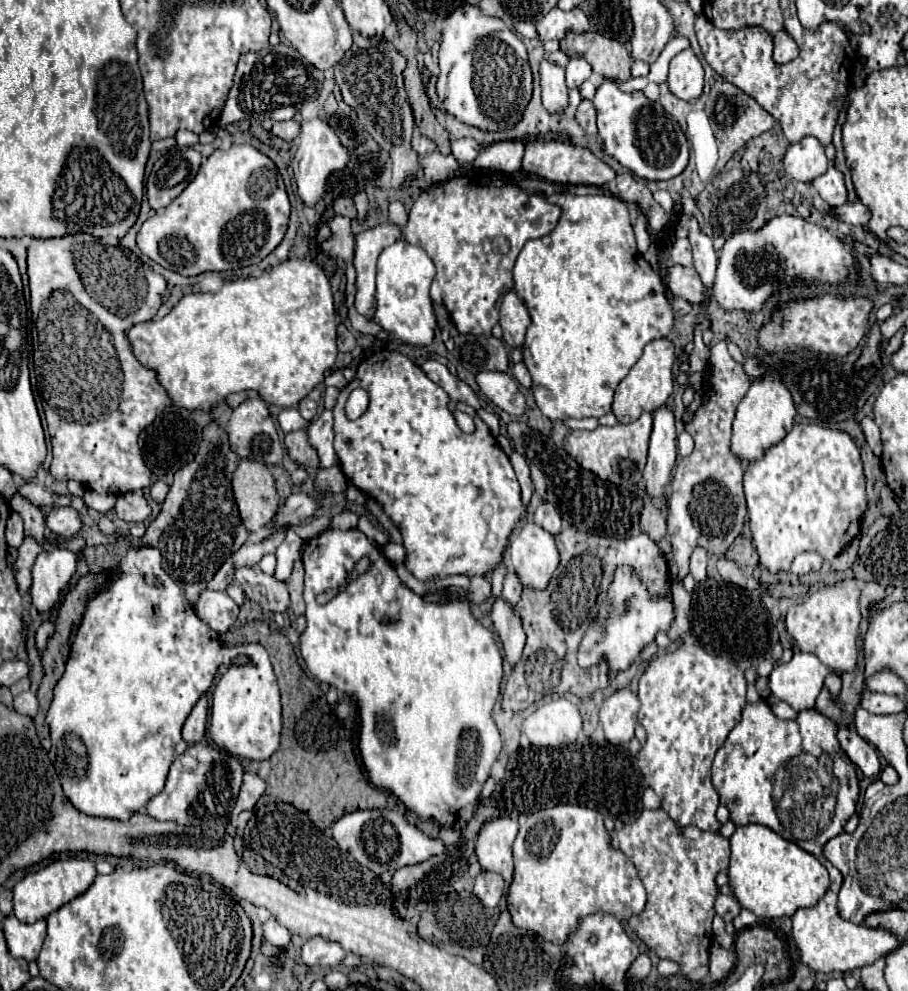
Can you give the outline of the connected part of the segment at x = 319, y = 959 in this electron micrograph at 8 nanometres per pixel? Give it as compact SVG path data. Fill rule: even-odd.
M313 937L303 945L301 957L309 967L337 967L345 959L345 949L325 937Z

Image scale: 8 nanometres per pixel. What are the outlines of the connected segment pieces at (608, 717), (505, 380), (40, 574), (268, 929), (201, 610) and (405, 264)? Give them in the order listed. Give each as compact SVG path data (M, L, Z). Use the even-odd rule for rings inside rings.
M629 687L617 689L613 695L605 697L601 705L599 721L609 743L621 745L633 737L639 707L641 701L637 693L633 693Z
M481 371L475 379L479 389L505 413L521 415L525 411L525 397L521 395L517 381L509 373Z
M67 549L43 551L37 555L33 565L33 585L29 589L37 611L49 611L57 603L61 591L75 573L75 563L75 553Z
M271 919L271 921L267 921L265 925L263 925L263 929L265 929L265 941L267 943L271 943L271 945L275 945L275 947L281 947L281 949L287 949L289 945L291 945L291 933L289 933L289 929L285 929L281 923L277 923L275 919Z
M205 589L195 605L195 613L219 635L223 635L235 623L239 605L225 591Z
M405 239L389 245L377 261L377 311L375 321L395 335L395 339L411 345L429 345L435 335L435 315L429 297L429 285L435 277L435 265L429 255Z

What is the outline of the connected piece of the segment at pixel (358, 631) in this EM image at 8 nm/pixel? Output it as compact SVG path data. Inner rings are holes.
M359 529L321 531L303 543L301 561L305 565L307 603L307 629L301 633L301 655L313 677L343 689L357 703L361 719L359 753L371 783L395 793L421 819L431 817L441 825L461 829L473 815L477 795L501 751L501 735L491 719L491 711L499 697L503 657L493 633L473 617L465 589L445 587L439 591L439 597L447 595L443 603L429 601L427 595L417 595L399 579L383 547L375 545ZM363 555L371 557L373 567L327 605L317 605L317 593L345 583L347 569Z

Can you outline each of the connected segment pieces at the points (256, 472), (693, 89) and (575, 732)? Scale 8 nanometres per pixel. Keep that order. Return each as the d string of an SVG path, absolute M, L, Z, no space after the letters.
M239 459L231 485L243 525L249 533L257 533L279 509L279 495L271 473L263 463Z
M685 49L669 63L669 89L675 97L693 101L703 91L703 65L695 57L693 49Z
M561 697L531 713L521 725L521 731L537 747L569 745L579 737L581 715L575 703Z

